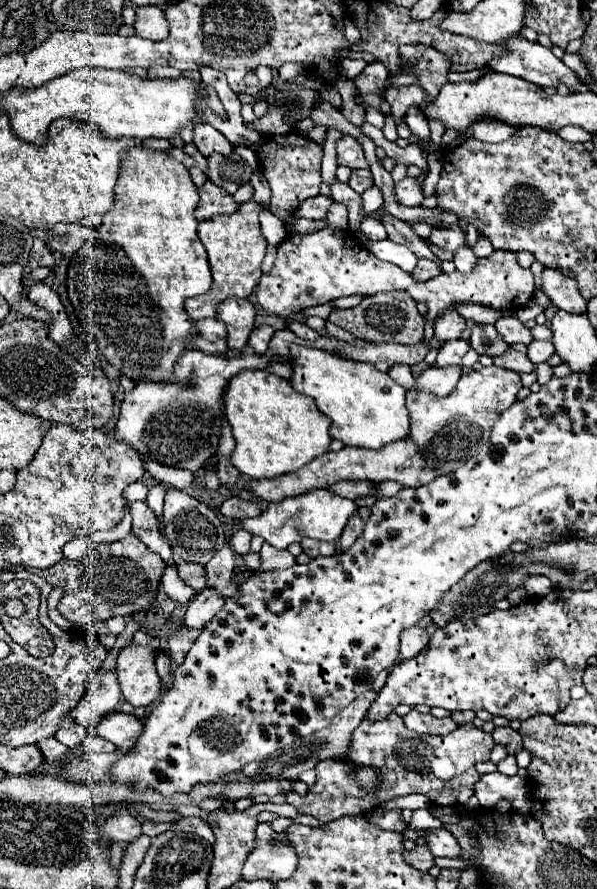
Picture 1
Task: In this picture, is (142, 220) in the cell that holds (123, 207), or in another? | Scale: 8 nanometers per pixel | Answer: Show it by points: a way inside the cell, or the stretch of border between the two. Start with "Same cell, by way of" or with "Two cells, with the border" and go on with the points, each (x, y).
Same cell, by way of (132, 218)

